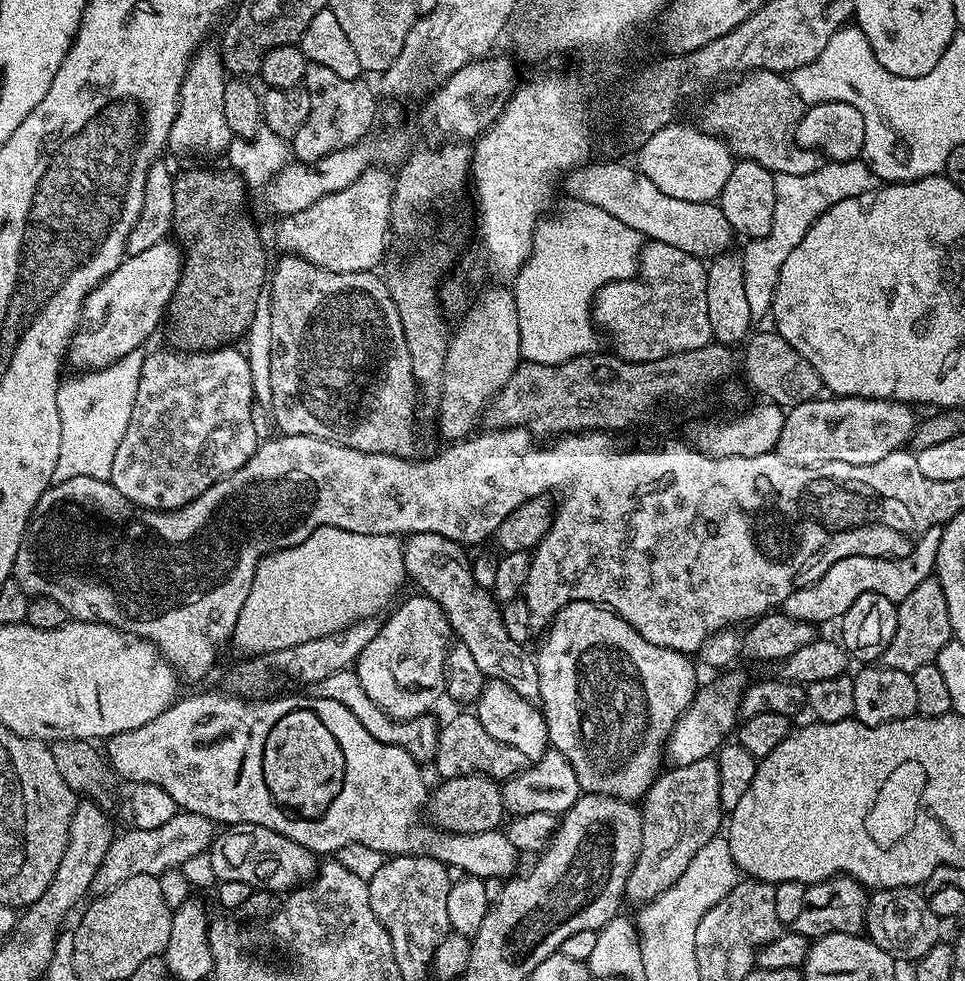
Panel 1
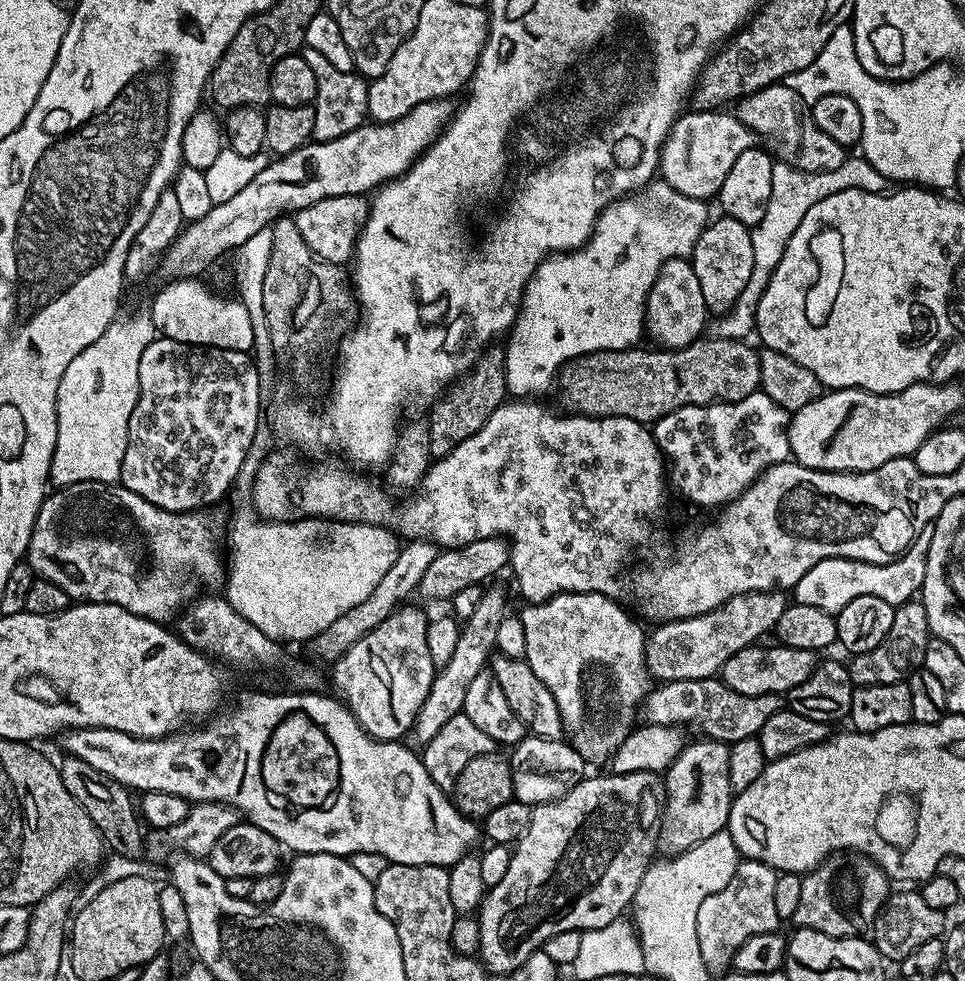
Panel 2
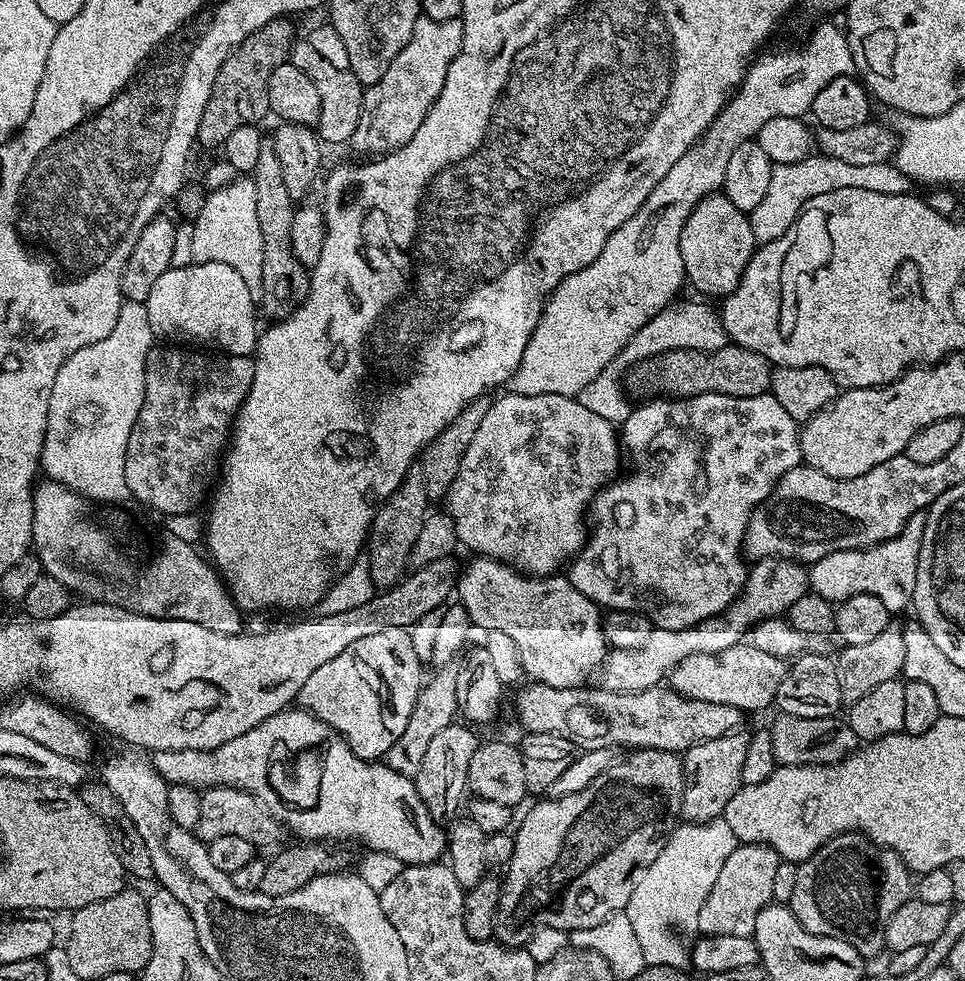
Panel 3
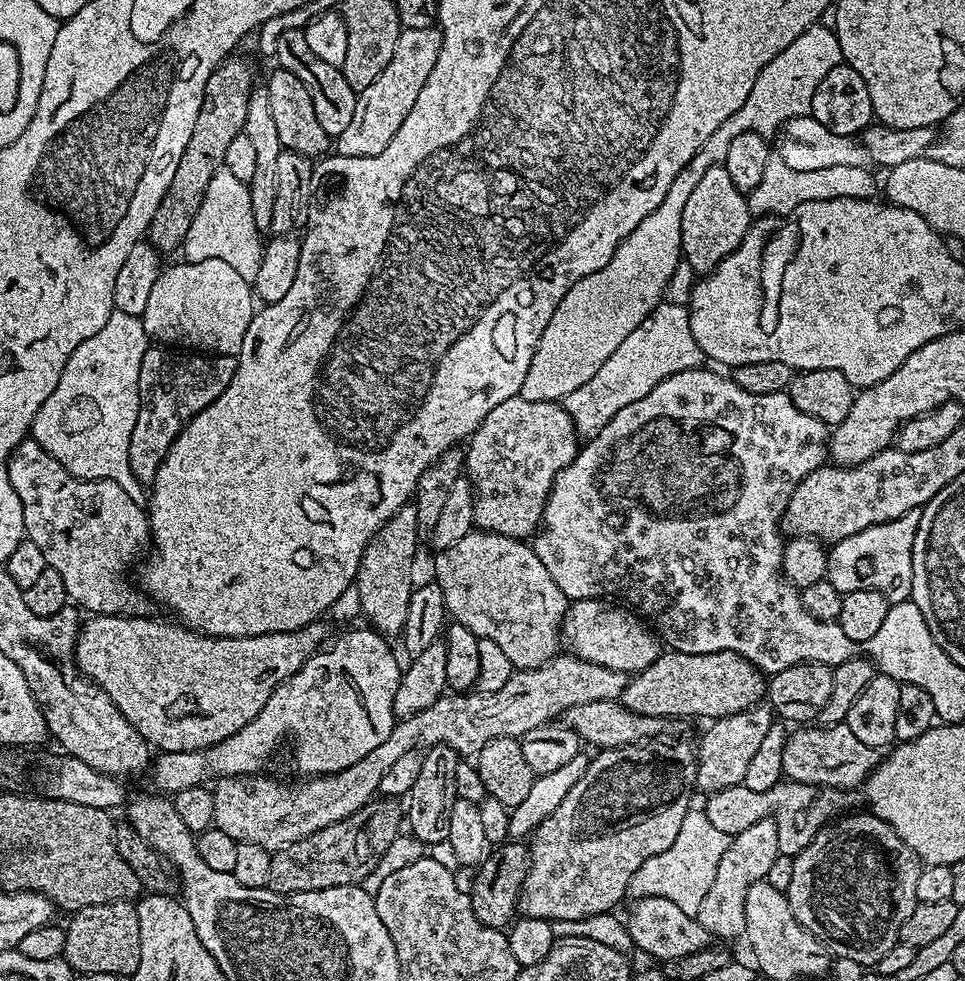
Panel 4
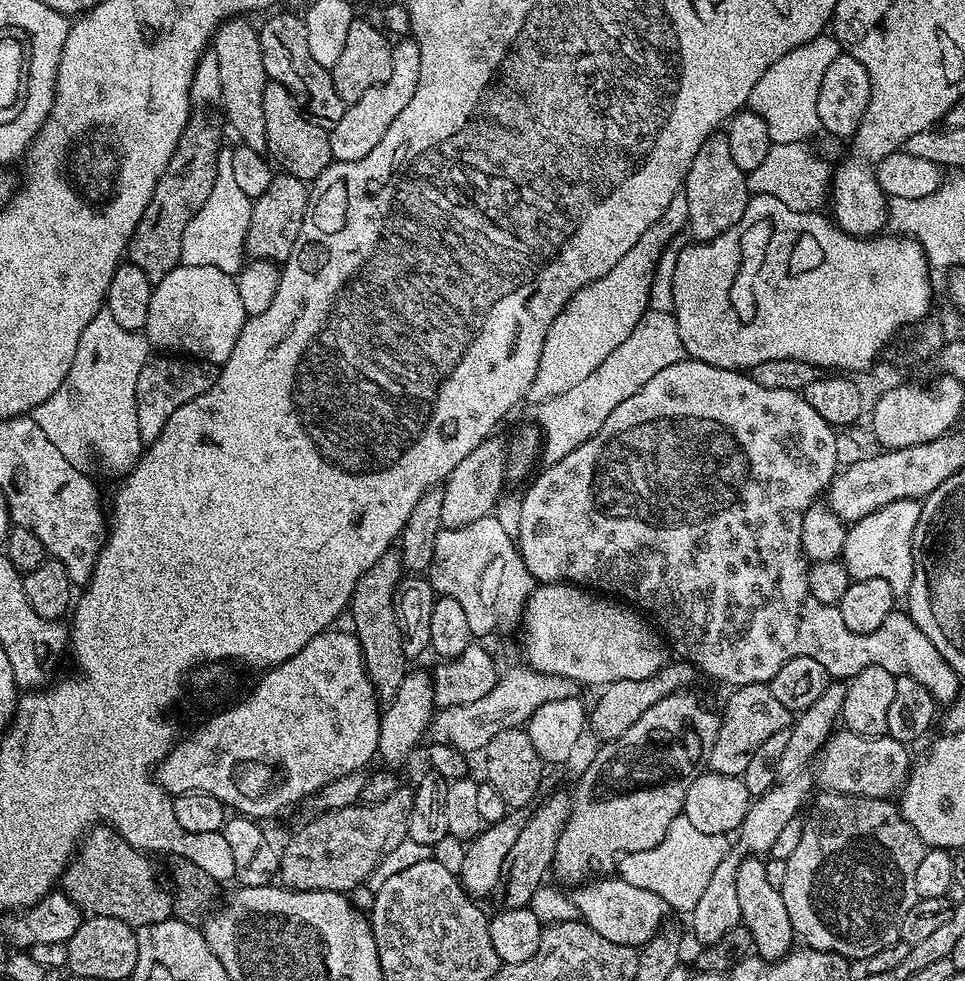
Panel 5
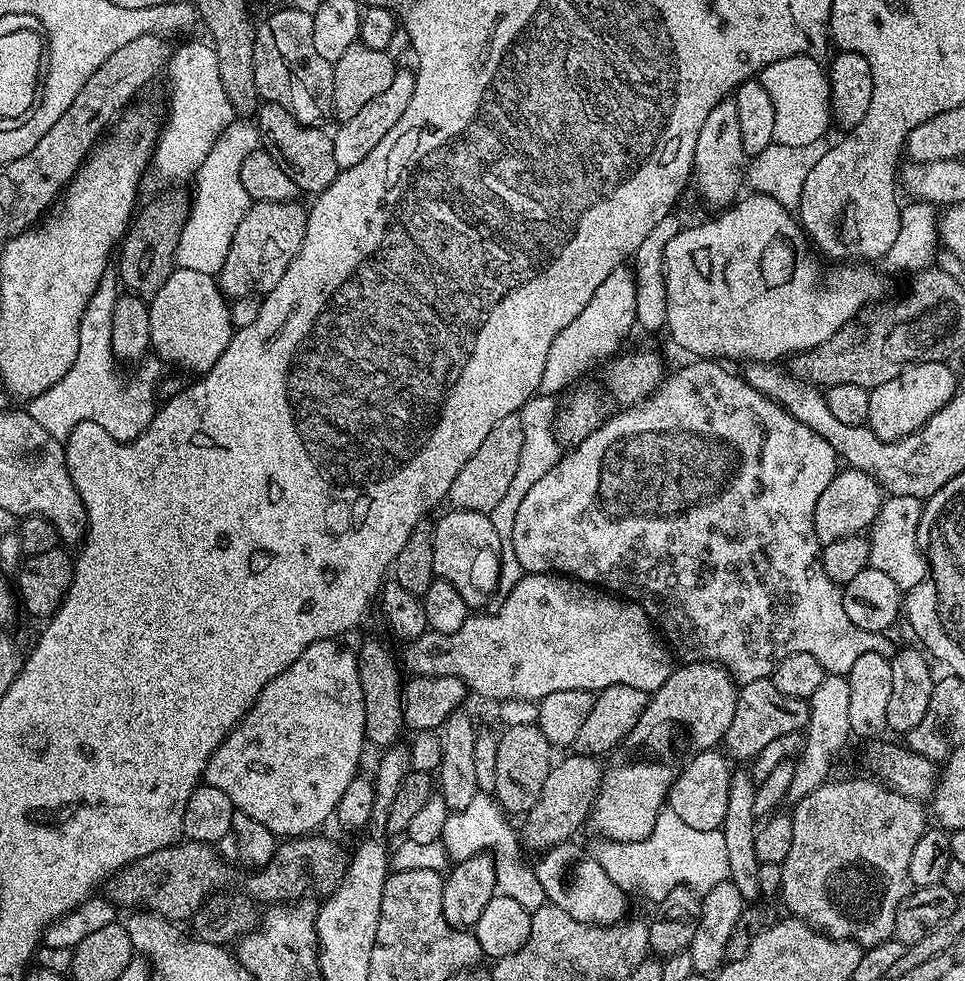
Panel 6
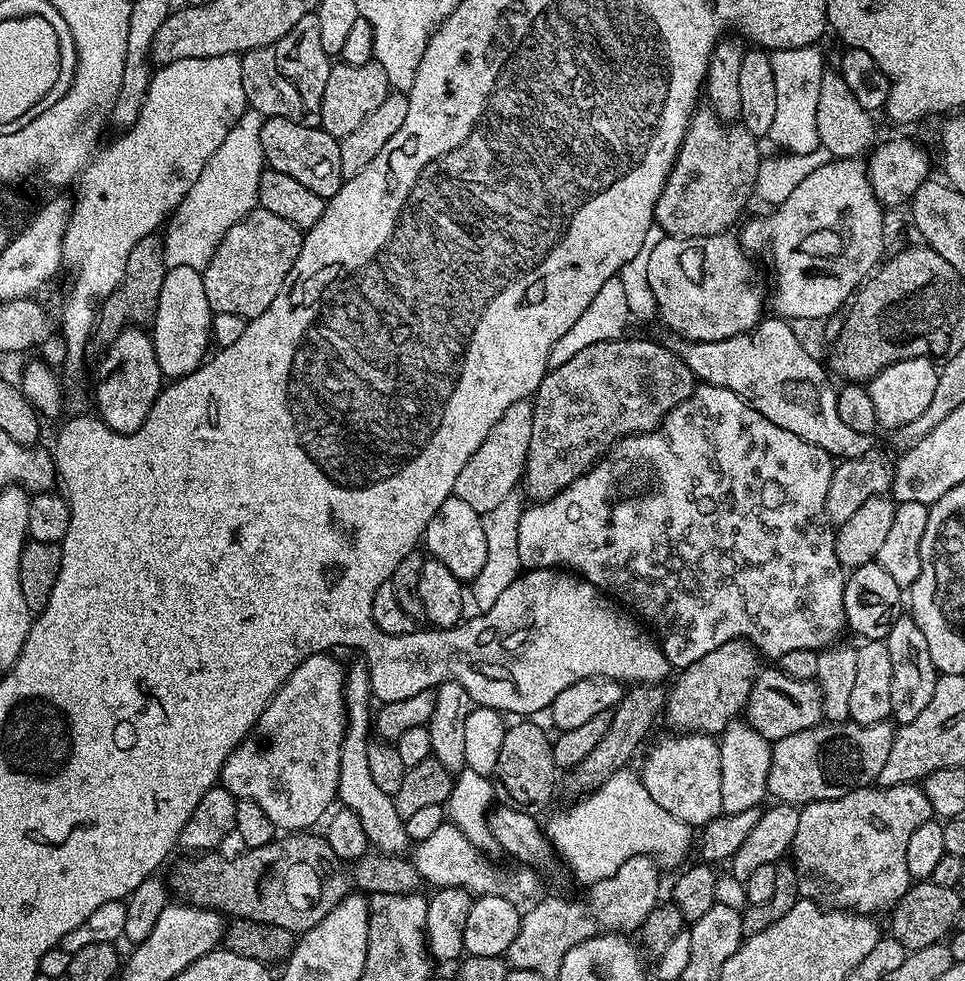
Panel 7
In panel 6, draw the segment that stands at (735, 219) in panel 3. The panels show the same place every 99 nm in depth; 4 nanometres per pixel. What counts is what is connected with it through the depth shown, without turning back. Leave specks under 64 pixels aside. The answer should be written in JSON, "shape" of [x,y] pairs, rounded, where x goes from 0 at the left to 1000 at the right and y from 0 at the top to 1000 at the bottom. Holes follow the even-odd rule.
{"shape":[[[762,101],[745,102],[732,116],[732,124],[727,124],[727,133],[723,133],[723,145],[719,148],[719,165],[717,179],[725,200],[738,214],[749,214],[763,207],[768,199],[767,188],[773,183],[773,160],[769,153],[769,137],[765,129],[765,108]]]}

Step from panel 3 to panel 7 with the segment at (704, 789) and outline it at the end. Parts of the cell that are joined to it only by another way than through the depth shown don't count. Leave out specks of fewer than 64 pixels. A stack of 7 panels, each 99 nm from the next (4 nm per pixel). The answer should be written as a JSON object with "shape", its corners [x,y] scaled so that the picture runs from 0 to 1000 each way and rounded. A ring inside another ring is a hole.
{"shape":[[[796,679],[787,686],[773,719],[773,736],[798,756],[827,748],[827,744],[845,742],[854,734],[854,708],[846,693],[828,693]]]}

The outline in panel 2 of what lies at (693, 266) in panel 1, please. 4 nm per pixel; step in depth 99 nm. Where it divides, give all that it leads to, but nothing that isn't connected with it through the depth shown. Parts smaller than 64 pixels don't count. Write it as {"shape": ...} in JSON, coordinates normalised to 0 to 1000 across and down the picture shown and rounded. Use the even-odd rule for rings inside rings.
{"shape":[[[716,264],[691,265],[672,301],[667,317],[669,343],[684,355],[710,355],[731,341],[730,329],[736,325],[723,282],[717,274]]]}

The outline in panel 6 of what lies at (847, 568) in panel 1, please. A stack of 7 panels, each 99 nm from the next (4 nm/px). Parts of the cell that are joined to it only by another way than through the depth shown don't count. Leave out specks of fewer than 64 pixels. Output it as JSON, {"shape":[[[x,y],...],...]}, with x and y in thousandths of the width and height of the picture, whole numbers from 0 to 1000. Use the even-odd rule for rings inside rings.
{"shape":[[[920,506],[913,513],[898,543],[902,557],[901,576],[914,581],[914,585],[922,585],[922,589],[926,589],[934,601],[951,597],[962,590],[962,572],[958,569],[953,552],[953,529],[956,519],[954,510],[946,506]]]}

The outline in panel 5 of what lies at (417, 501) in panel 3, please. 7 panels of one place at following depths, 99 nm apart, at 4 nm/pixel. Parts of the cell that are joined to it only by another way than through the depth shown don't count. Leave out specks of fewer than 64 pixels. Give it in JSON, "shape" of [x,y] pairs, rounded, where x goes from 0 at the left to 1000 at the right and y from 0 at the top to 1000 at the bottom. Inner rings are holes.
{"shape":[[[413,562],[398,563],[396,569],[392,569],[392,573],[388,573],[388,577],[383,577],[383,581],[379,581],[375,589],[371,589],[363,617],[367,630],[365,644],[373,653],[377,682],[385,692],[385,698],[390,700],[391,710],[398,716],[406,715],[412,706],[412,699],[425,684],[425,673],[417,663],[417,646],[410,629],[412,600],[419,586],[419,575],[415,572]]]}

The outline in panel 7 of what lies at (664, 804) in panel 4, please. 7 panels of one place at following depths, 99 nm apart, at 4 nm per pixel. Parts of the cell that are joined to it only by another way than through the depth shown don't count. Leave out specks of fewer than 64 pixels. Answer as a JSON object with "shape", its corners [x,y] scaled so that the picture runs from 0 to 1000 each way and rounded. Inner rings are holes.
{"shape":[[[758,652],[744,659],[744,663],[736,663],[736,667],[723,671],[723,675],[702,688],[705,690],[702,691],[701,698],[691,702],[687,729],[692,730],[693,736],[701,741],[697,743],[705,748],[749,747],[750,741],[772,725],[788,676],[790,677],[788,666],[773,652]]]}

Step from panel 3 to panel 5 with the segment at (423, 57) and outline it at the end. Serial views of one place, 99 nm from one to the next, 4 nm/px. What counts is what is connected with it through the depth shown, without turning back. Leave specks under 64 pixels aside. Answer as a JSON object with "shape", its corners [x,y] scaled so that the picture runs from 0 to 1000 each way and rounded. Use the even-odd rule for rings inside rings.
{"shape":[[[415,39],[406,45],[404,59],[404,80],[375,96],[371,104],[360,107],[354,116],[354,124],[350,124],[342,133],[342,153],[345,164],[367,165],[379,161],[392,145],[396,145],[396,137],[404,133],[404,124],[417,116],[417,111],[429,100],[429,92],[433,88],[435,74],[435,49],[426,39]]]}

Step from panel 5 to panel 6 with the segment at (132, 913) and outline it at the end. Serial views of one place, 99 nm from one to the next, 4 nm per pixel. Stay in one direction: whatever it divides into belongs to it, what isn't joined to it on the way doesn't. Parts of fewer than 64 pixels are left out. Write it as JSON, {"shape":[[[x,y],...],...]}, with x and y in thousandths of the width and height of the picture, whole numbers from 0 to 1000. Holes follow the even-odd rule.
{"shape":[[[183,858],[160,871],[151,871],[111,898],[111,916],[125,927],[152,928],[169,938],[198,939],[212,917],[231,910],[235,906],[232,904],[240,897],[239,887],[228,878],[224,867],[218,860]]]}

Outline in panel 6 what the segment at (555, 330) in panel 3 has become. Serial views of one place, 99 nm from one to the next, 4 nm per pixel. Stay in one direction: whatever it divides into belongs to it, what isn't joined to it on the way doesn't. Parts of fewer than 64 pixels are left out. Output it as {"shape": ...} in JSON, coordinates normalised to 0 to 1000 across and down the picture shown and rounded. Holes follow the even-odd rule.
{"shape":[[[834,55],[810,59],[794,67],[785,75],[794,96],[802,106],[802,144],[810,149],[839,149],[859,137],[862,107],[858,97],[858,74],[855,66],[845,61],[845,56]],[[644,271],[633,277],[616,296],[611,308],[603,315],[603,320],[591,328],[570,349],[570,361],[566,361],[566,373],[562,377],[560,400],[565,404],[575,405],[592,387],[603,382],[617,367],[627,368],[641,360],[648,354],[647,346],[660,333],[658,313],[660,297],[658,296],[658,279],[651,271]]]}

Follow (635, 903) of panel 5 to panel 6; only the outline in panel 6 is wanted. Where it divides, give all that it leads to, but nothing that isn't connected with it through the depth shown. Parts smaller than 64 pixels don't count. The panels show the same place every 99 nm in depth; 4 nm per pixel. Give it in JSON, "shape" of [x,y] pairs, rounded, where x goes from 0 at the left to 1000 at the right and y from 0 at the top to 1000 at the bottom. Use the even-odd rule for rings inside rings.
{"shape":[[[597,858],[569,864],[556,877],[560,878],[553,881],[553,888],[558,899],[562,899],[565,918],[587,928],[591,936],[608,942],[629,944],[644,941],[652,933],[652,914],[647,906],[639,903],[624,887],[621,876],[601,877],[601,864]]]}

